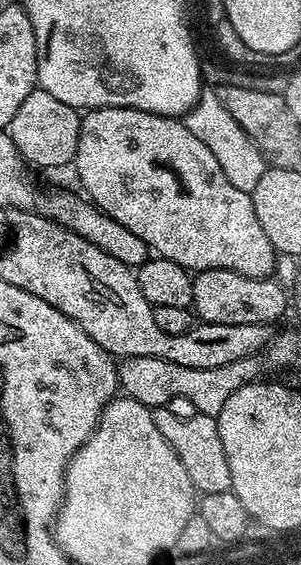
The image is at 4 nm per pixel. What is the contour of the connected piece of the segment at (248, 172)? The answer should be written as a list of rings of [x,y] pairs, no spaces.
[[[204,90],[200,94],[195,106],[187,112],[185,122],[189,133],[193,133],[193,137],[197,137],[197,141],[205,141],[205,145],[209,145],[209,153],[213,153],[213,157],[217,157],[217,165],[221,165],[221,173],[225,173],[225,177],[229,177],[229,185],[233,185],[233,189],[241,189],[249,193],[257,185],[257,181],[261,181],[261,177],[269,166],[267,160],[255,148],[251,138],[237,125],[237,121],[233,121],[233,117],[229,117],[229,113],[221,105],[214,90]]]

